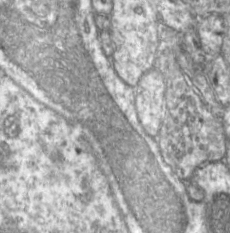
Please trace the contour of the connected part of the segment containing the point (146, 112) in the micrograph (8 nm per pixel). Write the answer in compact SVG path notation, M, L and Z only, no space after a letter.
M155 68L146 72L135 87L135 108L140 124L151 137L158 136L164 119L166 80Z

